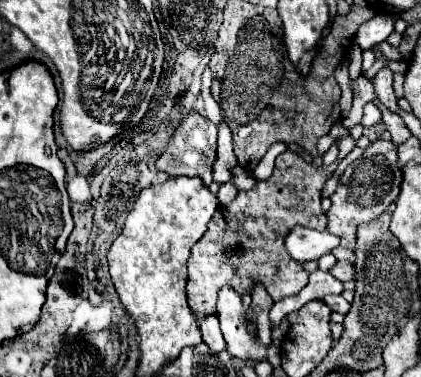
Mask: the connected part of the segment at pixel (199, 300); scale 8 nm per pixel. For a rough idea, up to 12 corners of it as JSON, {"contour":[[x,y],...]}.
{"contour":[[299,153],[217,207],[189,257],[197,323],[223,285],[273,301],[309,273],[283,241],[325,229],[321,191],[337,165]]}

